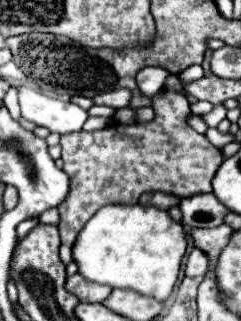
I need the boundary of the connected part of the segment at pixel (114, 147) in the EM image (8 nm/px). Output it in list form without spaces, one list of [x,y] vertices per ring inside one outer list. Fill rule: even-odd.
[[[164,88],[152,98],[152,106],[154,106],[156,118],[148,124],[130,124],[130,126],[110,124],[102,130],[94,130],[94,132],[80,130],[80,132],[64,134],[60,138],[64,172],[70,178],[70,192],[66,194],[66,200],[62,200],[62,204],[58,206],[58,212],[60,212],[58,228],[60,228],[60,236],[62,236],[60,260],[66,266],[70,264],[70,248],[72,248],[78,232],[102,206],[136,204],[144,192],[166,192],[166,194],[174,194],[178,198],[212,192],[210,182],[212,182],[214,172],[222,164],[224,156],[220,156],[220,150],[216,146],[212,146],[212,156],[210,156],[210,140],[186,124],[186,116],[190,114],[188,100],[180,92]]]

